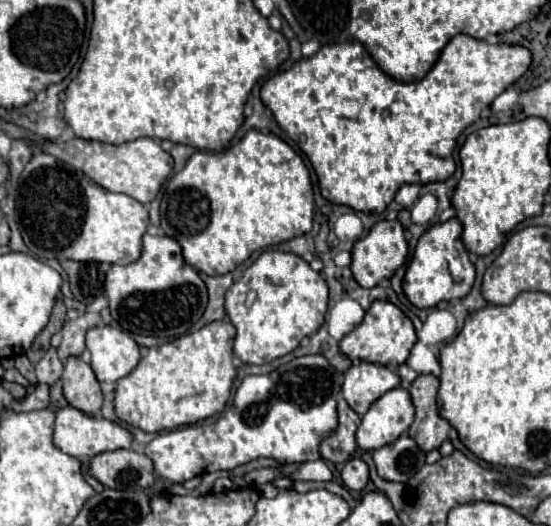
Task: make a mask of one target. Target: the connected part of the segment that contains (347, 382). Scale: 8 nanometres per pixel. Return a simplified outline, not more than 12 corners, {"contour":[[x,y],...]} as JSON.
{"contour":[[358,362],[344,374],[342,396],[356,414],[400,386],[386,366]]}

